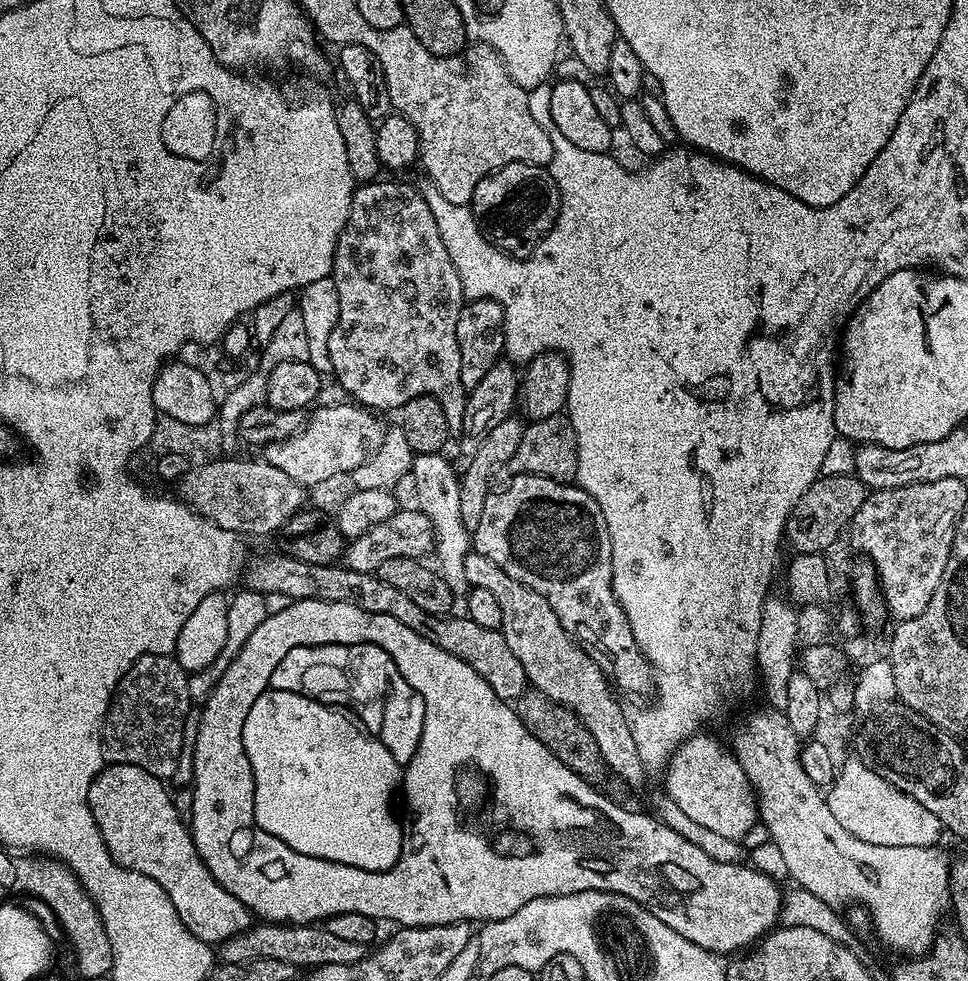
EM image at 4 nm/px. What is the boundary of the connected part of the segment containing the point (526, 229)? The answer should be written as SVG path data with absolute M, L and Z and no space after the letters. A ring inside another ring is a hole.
M514 162L491 172L474 186L470 207L482 234L495 248L501 248L509 256L527 258L556 224L560 191L547 167Z

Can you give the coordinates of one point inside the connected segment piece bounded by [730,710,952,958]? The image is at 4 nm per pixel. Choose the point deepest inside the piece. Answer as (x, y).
(905, 889)

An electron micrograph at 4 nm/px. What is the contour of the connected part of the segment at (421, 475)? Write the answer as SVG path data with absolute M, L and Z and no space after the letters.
M439 452L413 455L410 480L416 483L415 507L428 515L430 526L434 530L434 557L436 556L435 563L438 565L439 575L444 577L454 594L460 594L469 587L464 563L470 550L470 534L462 522L460 513L458 472L452 469L452 464L446 457L447 455Z

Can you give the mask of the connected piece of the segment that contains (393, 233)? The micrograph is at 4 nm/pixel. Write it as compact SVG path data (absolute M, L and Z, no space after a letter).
M377 178L371 182L361 183L353 191L346 226L336 240L336 257L332 260L331 278L338 292L338 320L329 340L331 375L336 376L341 390L348 395L345 397L351 398L355 403L369 410L381 410L380 408L399 410L406 402L410 402L410 398L434 396L442 406L442 410L446 410L449 433L460 434L464 431L464 415L466 414L466 402L468 401L466 390L462 386L458 338L456 337L458 314L464 309L466 303L462 282L458 278L458 270L454 270L454 262L450 262L450 254L446 254L442 234L438 234L438 222L434 222L434 214L430 214L430 206L426 202L423 191L419 187L417 189L411 188L408 184L399 184L396 180L384 179Z

